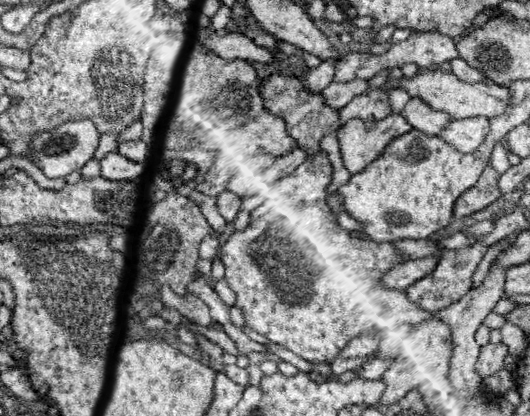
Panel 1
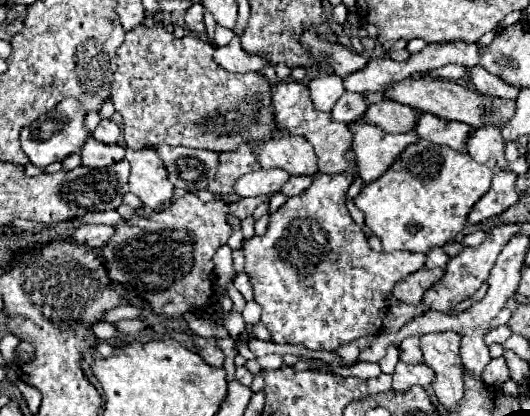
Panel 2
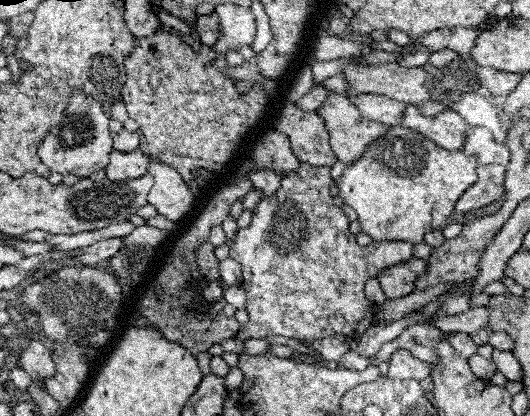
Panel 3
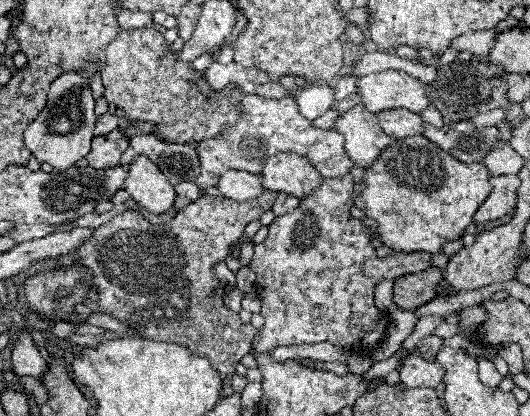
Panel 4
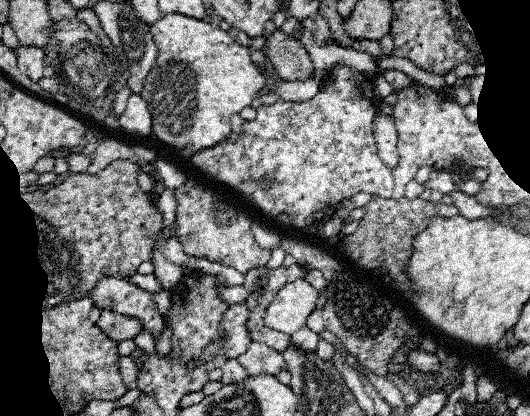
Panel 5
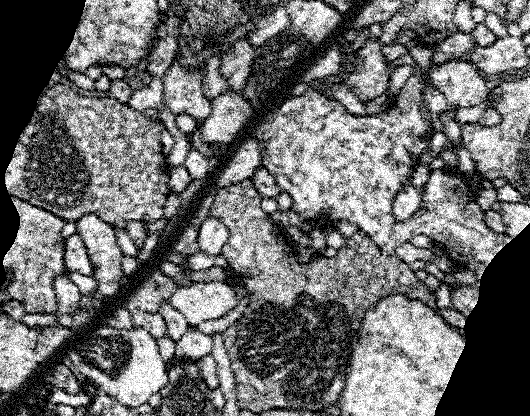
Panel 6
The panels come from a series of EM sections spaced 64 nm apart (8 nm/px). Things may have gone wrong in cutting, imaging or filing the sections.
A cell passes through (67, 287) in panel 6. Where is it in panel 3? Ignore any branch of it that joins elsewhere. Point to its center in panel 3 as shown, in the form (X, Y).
(137, 17)

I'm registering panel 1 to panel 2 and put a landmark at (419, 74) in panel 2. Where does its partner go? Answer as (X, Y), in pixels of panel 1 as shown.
(403, 65)

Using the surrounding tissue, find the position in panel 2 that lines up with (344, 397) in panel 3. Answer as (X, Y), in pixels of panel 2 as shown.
(352, 402)

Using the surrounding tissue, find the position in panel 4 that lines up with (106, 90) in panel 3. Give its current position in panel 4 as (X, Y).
(91, 81)

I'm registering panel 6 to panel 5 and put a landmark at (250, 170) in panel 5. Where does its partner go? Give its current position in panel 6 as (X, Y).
(273, 139)

